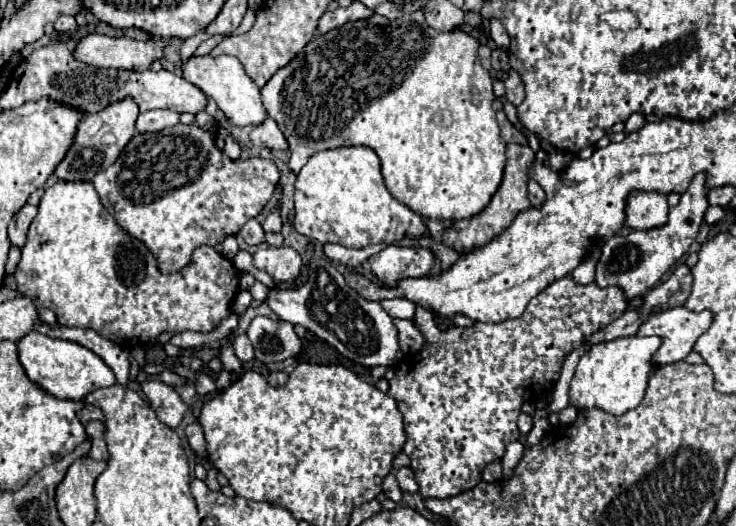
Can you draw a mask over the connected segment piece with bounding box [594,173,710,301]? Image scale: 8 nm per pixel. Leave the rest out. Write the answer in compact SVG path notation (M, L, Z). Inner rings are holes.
M698 173L690 187L682 193L680 203L670 209L670 219L662 227L646 229L646 231L632 231L630 235L614 235L602 245L602 257L596 265L596 283L600 287L616 285L624 289L626 299L634 299L640 293L646 293L672 265L676 265L692 245L698 235L700 223L704 221L704 213L708 209L708 187L706 187L706 173Z

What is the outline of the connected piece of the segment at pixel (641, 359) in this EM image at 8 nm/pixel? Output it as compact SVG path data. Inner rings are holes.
M618 337L616 341L602 341L590 347L586 355L582 355L572 383L570 383L570 405L576 409L598 407L612 415L622 415L628 409L634 409L644 399L648 377L654 369L652 355L660 347L660 337Z

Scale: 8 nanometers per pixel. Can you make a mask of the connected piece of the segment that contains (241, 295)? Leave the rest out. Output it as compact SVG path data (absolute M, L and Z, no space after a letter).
M248 290L240 291L233 300L232 311L237 315L243 314L250 306L252 300L253 298Z

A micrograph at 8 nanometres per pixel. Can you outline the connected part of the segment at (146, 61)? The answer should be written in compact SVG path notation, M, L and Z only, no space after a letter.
M92 33L78 41L74 57L94 67L146 71L152 61L162 59L162 47L164 43L160 39L136 41L130 37L108 37Z

